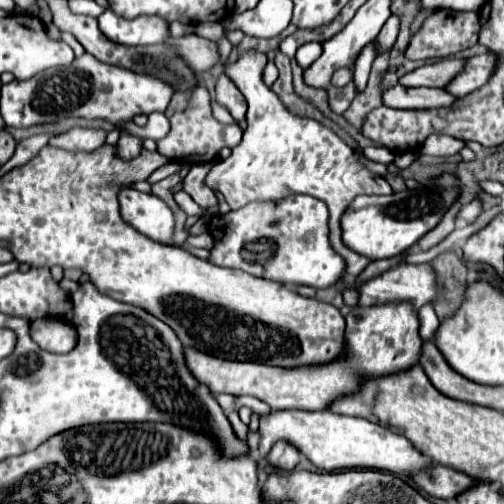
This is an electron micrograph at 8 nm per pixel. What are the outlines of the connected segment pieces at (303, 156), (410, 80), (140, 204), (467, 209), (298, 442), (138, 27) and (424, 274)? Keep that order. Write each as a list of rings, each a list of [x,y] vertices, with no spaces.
[[[247,51],[237,63],[225,65],[225,75],[237,85],[247,101],[247,129],[231,155],[211,167],[205,177],[205,185],[223,193],[231,209],[241,209],[249,201],[283,199],[297,193],[321,199],[329,209],[329,241],[337,255],[345,259],[345,275],[357,277],[369,259],[357,255],[341,243],[339,219],[345,207],[357,195],[389,195],[391,187],[379,175],[373,175],[359,161],[359,153],[347,147],[331,129],[319,125],[313,119],[301,119],[291,115],[279,97],[263,83],[263,67],[267,57],[257,51]]]
[[[443,59],[433,65],[423,65],[399,79],[403,87],[445,87],[453,75],[461,71],[463,59]]]
[[[125,187],[119,191],[119,213],[131,227],[153,241],[173,241],[173,213],[155,195]]]
[[[478,199],[476,201],[470,202],[464,205],[457,216],[463,217],[471,222],[479,216],[482,208],[482,202]]]
[[[271,411],[269,415],[259,417],[259,435],[259,449],[271,449],[273,443],[283,439],[323,471],[365,467],[387,471],[391,475],[405,475],[433,465],[431,459],[425,459],[415,451],[403,435],[367,419],[335,415],[331,411]]]
[[[107,9],[99,17],[99,27],[109,39],[125,45],[157,45],[169,39],[169,23],[153,15],[127,21]]]
[[[401,263],[359,287],[359,305],[363,307],[409,301],[419,309],[425,303],[435,303],[435,297],[435,273],[427,263]]]

